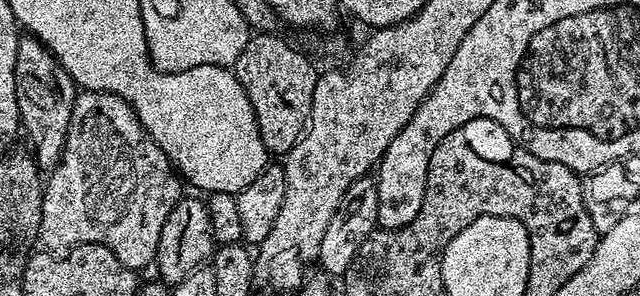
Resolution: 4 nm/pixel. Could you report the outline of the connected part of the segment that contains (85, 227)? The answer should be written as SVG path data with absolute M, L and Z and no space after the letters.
M79 92L74 98L72 117L68 123L68 135L64 139L62 157L58 160L58 166L49 170L44 181L42 218L37 231L37 236L42 237L41 248L51 255L61 255L75 249L77 245L103 245L112 251L112 255L116 255L116 259L120 259L120 263L124 263L124 267L142 271L145 265L153 266L155 264L160 243L160 231L164 231L164 219L168 219L168 215L172 215L172 207L176 207L176 203L183 197L184 189L182 188L184 188L183 182L174 166L170 164L168 155L164 155L164 151L160 151L160 147L156 147L156 143L144 131L140 119L135 115L130 104L124 99L120 99L115 93Z

